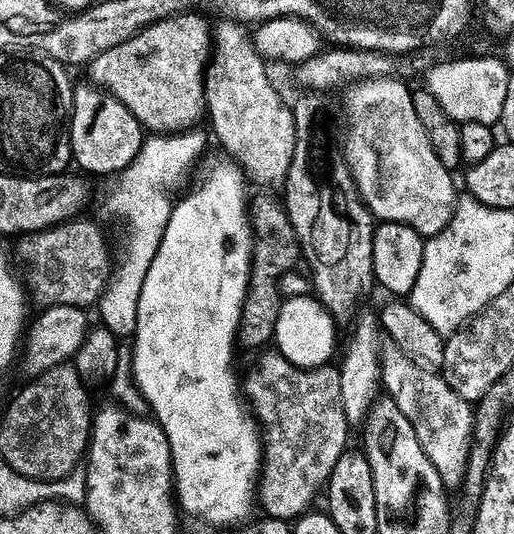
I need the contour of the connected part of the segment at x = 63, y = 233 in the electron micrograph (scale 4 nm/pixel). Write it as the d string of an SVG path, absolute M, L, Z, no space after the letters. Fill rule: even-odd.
M78 218L49 231L27 235L21 241L22 256L30 263L29 287L33 299L35 296L42 303L43 309L56 306L93 309L102 299L106 286L112 279L112 256L110 260L106 236L100 225L84 219Z

